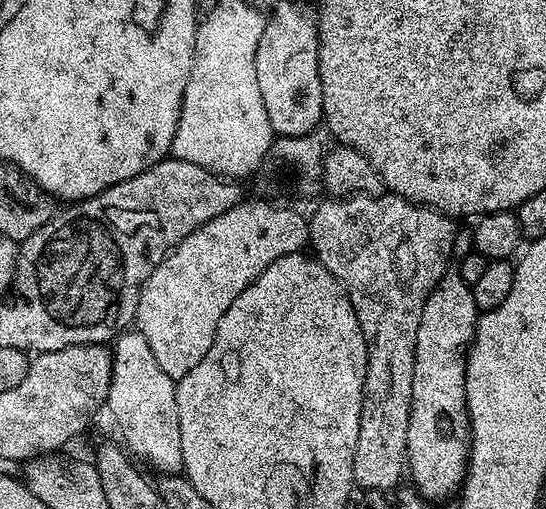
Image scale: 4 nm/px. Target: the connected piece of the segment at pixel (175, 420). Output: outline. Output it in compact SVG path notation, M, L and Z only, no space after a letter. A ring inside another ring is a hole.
M137 329L121 333L113 347L114 373L106 406L124 437L124 444L134 456L147 459L159 469L158 472L178 474L183 468L183 460L176 380L158 366L149 343Z

